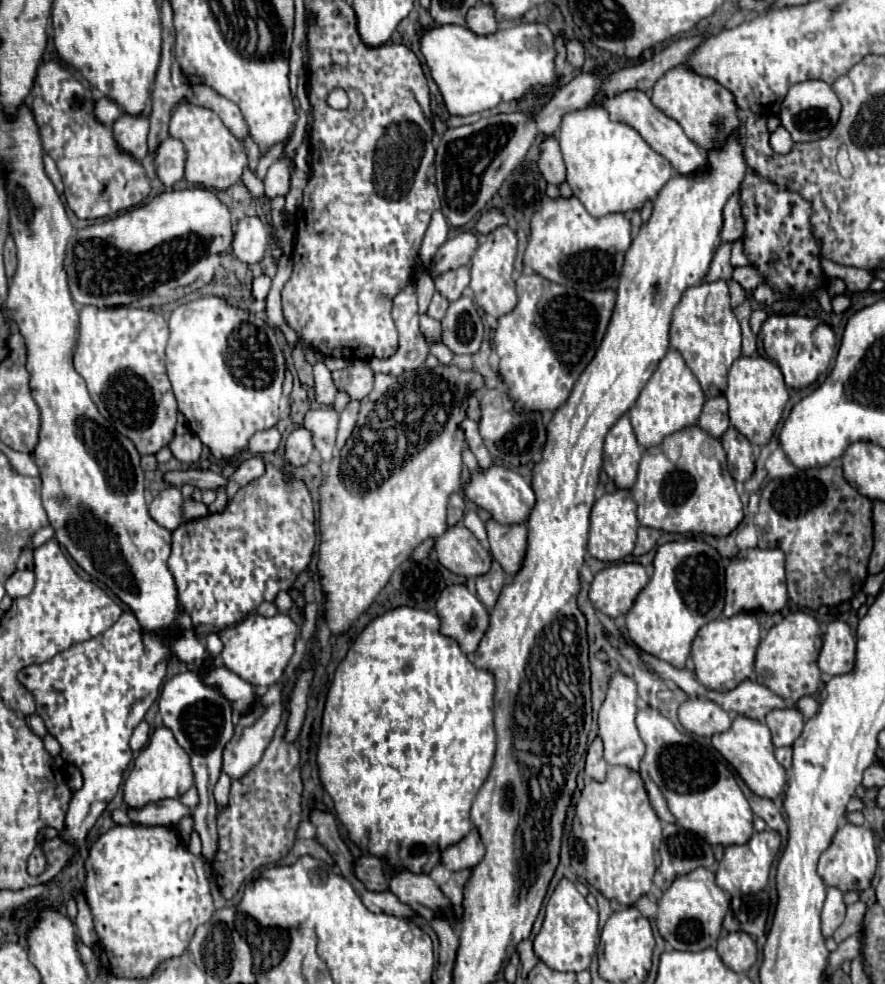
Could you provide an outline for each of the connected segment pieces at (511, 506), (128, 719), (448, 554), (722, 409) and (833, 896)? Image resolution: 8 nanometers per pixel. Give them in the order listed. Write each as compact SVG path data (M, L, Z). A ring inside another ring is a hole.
M492 465L488 471L476 471L470 477L470 483L466 485L466 497L476 503L478 507L486 509L492 513L492 517L502 523L502 525L514 525L514 523L526 523L536 497L532 491L530 481L526 481L522 475L518 475L516 471L502 467L502 465Z
M124 611L110 629L100 633L100 637L72 645L70 649L58 653L50 661L40 665L28 665L20 669L20 673L16 675L18 681L34 695L36 713L44 719L48 733L56 737L56 741L60 743L62 759L76 765L84 779L82 789L76 791L70 801L64 829L58 833L58 837L64 837L64 841L68 841L70 845L80 845L86 839L96 819L102 815L110 799L118 793L122 775L132 759L132 751L128 747L130 735L136 729L136 725L144 719L150 705L156 701L160 685L166 677L166 665L170 655L170 639L160 637L156 633L146 633L138 625L134 613Z
M464 525L448 527L436 541L434 551L438 561L454 575L478 577L488 573L492 557L490 551L480 545L472 531Z
M720 395L720 397L710 397L706 399L704 403L704 409L702 409L702 415L698 419L698 425L710 433L712 437L722 437L722 433L728 429L728 403L726 403L726 397Z
M830 887L828 897L824 901L824 909L822 909L822 935L832 937L832 933L842 925L844 917L846 917L844 895L840 889Z

